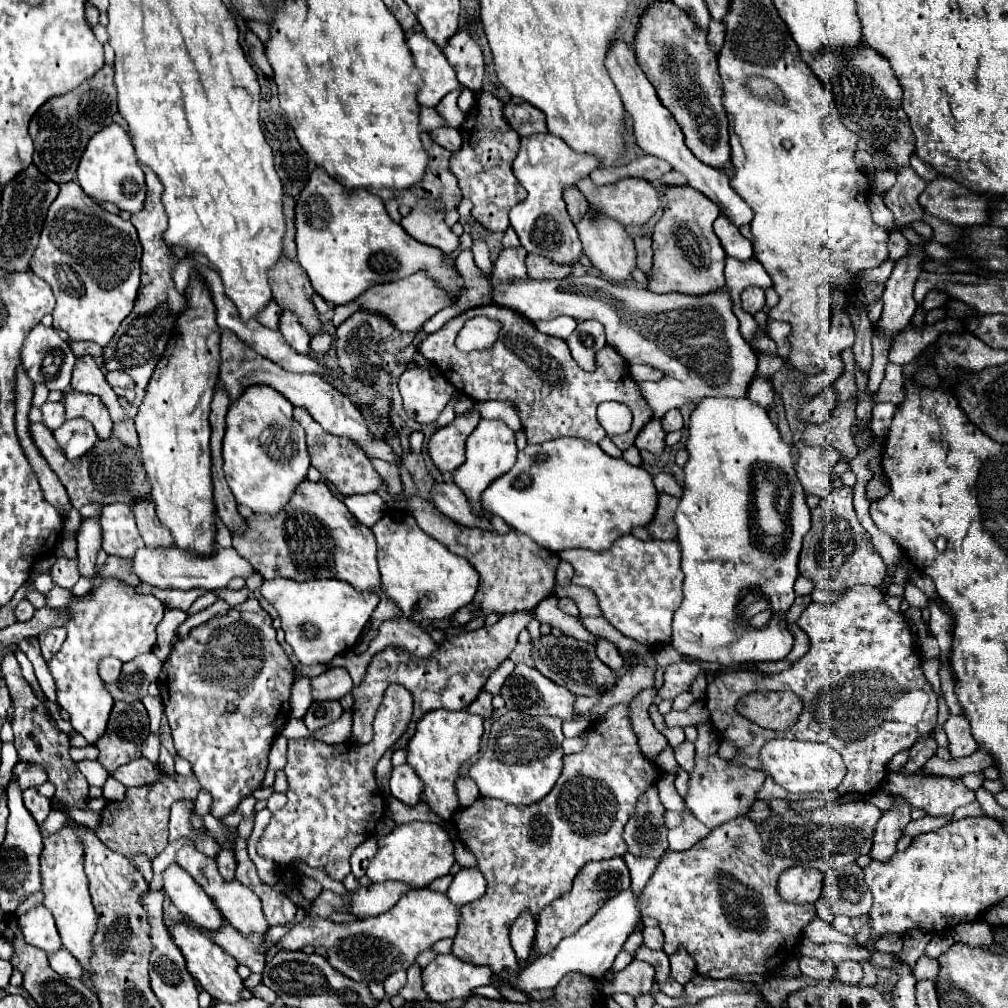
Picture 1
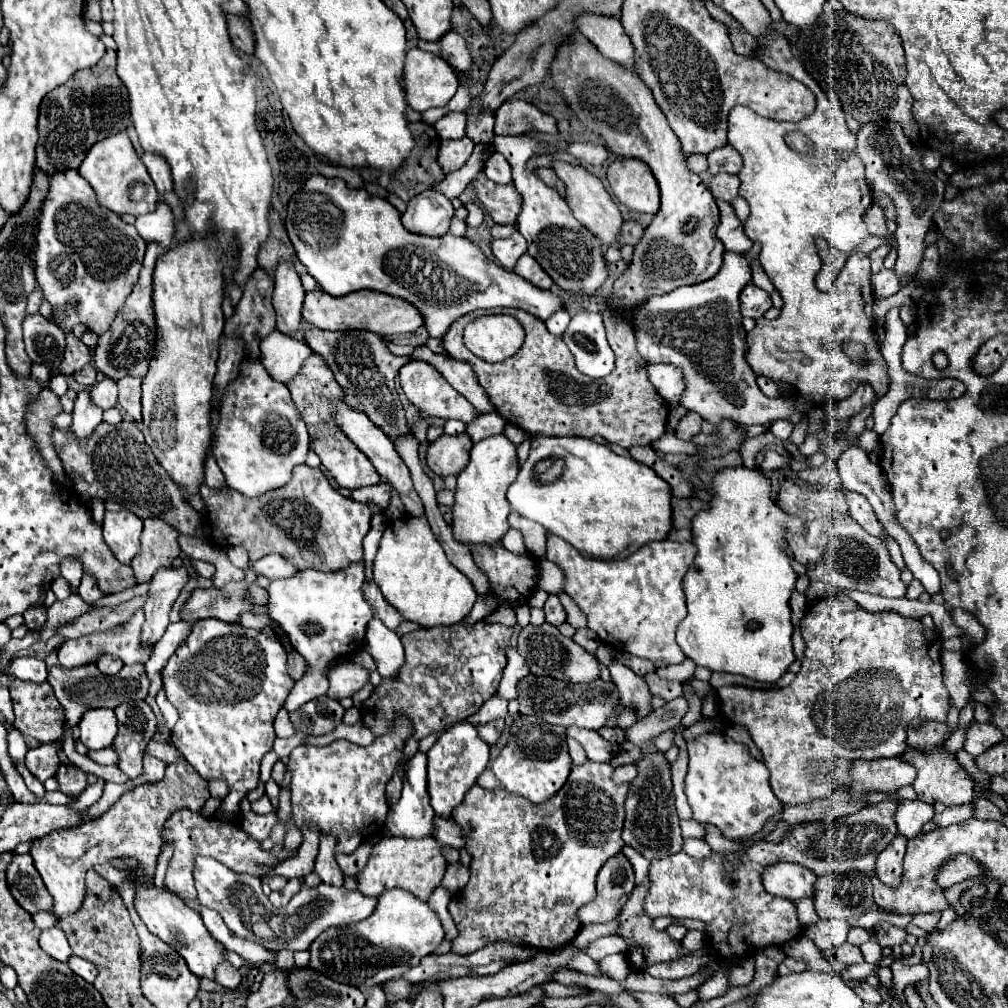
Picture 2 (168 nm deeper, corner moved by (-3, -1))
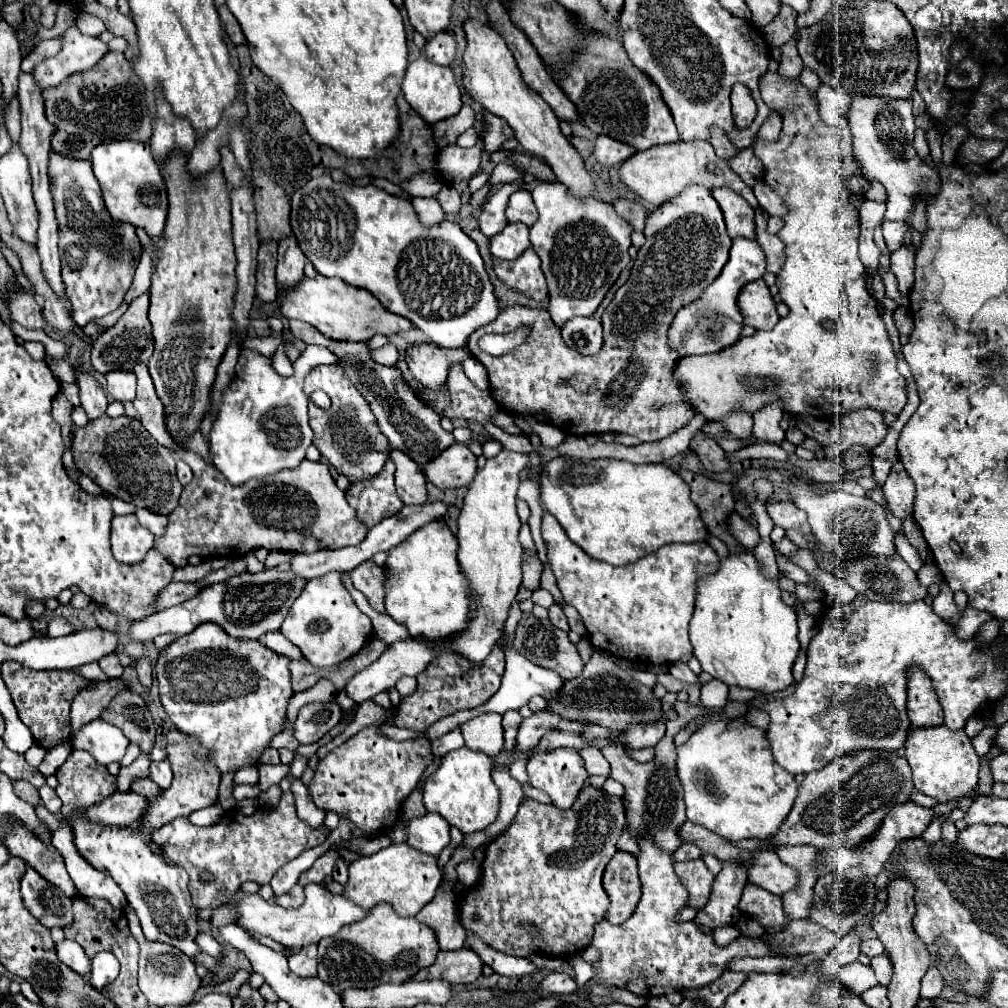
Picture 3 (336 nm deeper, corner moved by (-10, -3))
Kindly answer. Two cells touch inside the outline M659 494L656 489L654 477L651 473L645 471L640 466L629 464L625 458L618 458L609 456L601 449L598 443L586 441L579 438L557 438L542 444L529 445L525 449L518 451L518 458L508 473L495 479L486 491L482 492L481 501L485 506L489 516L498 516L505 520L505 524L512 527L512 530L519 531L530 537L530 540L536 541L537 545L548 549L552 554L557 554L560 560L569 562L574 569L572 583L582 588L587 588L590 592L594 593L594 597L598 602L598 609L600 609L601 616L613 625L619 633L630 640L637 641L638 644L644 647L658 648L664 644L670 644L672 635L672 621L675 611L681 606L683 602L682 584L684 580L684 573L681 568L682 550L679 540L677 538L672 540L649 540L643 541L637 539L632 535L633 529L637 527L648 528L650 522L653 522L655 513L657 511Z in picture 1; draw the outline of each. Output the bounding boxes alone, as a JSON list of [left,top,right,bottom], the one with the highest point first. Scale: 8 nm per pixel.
[[481,437,659,554],[557,534,684,647]]

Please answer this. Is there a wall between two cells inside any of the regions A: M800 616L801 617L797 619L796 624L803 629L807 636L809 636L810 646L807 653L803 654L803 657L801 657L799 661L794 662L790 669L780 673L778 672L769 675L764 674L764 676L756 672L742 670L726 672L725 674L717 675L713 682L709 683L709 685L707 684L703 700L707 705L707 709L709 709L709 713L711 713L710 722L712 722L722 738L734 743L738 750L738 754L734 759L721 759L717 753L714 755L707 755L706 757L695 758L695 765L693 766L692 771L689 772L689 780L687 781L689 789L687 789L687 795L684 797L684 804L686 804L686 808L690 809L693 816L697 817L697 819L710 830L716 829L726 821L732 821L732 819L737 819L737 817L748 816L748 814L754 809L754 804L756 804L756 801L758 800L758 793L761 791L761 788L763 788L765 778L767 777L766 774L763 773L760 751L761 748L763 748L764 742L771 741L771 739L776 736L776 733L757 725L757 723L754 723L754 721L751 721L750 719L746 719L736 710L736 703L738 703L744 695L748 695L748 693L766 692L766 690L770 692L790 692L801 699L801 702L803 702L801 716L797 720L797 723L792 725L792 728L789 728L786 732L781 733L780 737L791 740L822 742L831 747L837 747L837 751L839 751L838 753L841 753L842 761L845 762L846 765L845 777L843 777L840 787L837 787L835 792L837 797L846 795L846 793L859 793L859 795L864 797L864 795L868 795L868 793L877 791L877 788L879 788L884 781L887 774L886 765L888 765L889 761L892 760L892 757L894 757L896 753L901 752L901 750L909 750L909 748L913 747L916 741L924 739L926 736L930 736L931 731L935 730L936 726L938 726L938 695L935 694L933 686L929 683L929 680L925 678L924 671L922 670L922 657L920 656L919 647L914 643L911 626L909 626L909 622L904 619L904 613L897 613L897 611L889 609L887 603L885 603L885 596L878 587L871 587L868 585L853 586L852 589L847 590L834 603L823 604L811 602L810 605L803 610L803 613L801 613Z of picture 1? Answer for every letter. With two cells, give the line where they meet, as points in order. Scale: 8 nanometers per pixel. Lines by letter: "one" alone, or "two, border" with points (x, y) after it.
A: two, border (733, 760), (751, 768), (762, 770)

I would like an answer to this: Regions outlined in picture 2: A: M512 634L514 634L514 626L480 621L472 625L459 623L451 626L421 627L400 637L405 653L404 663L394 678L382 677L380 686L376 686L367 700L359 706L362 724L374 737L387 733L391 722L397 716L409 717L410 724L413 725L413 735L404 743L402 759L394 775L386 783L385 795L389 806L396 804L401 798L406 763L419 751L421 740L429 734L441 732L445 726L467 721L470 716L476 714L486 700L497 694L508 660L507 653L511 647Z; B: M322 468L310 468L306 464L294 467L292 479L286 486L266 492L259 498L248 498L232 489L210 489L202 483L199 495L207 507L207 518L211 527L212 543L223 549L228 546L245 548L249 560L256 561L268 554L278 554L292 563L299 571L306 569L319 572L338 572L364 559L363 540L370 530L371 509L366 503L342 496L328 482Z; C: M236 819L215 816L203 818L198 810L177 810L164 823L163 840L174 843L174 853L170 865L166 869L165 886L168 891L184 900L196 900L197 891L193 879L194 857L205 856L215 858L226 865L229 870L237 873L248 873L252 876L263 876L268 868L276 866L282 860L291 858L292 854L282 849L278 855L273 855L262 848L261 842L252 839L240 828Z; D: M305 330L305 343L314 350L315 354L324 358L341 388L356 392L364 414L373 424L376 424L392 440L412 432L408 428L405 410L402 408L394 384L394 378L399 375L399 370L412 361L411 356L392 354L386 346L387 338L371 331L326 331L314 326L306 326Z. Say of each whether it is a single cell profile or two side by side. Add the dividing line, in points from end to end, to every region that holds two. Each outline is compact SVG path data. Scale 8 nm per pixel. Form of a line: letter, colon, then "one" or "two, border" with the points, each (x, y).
A: one
B: one
C: one
D: one

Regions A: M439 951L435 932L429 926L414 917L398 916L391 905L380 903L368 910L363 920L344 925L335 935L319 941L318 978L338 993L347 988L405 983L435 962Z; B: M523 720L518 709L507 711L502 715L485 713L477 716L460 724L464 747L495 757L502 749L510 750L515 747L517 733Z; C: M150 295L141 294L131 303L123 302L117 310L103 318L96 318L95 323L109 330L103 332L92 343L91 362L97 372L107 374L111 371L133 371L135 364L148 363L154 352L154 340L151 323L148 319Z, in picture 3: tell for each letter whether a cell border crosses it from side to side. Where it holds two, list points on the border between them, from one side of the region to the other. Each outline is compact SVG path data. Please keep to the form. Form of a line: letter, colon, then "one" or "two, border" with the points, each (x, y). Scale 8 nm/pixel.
A: one
B: two, border (502, 715), (501, 725), (503, 728), (504, 748)
C: two, border (129, 303), (125, 311), (109, 328)

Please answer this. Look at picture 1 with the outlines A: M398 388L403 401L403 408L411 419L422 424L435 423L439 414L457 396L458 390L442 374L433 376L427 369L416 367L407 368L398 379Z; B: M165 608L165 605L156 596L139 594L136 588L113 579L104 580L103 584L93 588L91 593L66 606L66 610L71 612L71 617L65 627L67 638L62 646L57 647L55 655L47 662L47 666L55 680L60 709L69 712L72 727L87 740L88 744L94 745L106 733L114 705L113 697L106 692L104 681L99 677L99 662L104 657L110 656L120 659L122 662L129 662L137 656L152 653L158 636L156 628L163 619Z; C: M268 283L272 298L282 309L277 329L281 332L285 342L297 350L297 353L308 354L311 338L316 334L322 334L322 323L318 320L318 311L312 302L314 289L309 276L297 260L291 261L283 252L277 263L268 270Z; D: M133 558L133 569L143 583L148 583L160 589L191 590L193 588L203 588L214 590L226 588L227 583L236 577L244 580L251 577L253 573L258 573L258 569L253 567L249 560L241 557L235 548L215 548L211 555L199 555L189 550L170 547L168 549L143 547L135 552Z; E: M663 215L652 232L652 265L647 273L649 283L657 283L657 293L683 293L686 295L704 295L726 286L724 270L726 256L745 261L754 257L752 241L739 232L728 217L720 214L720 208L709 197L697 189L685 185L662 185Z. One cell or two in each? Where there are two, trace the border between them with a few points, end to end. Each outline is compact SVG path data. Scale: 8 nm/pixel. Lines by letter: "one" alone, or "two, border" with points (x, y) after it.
A: one
B: one
C: two, border (282, 310), (285, 308), (291, 310), (312, 336)
D: one
E: two, border (720, 214), (711, 225), (726, 255)

